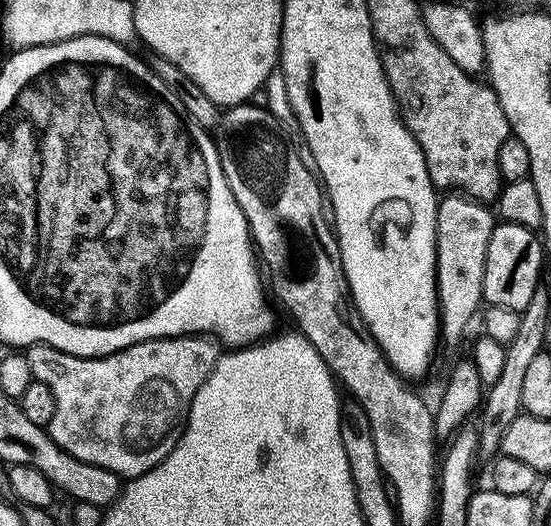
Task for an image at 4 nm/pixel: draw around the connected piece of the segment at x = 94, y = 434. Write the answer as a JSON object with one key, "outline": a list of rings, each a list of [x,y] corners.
{"outline":[[[145,341],[139,345],[133,345],[130,349],[125,349],[119,353],[113,353],[111,357],[77,357],[68,355],[64,351],[56,351],[47,345],[32,345],[25,350],[28,364],[32,366],[32,375],[39,386],[47,385],[50,388],[50,397],[54,400],[54,418],[48,424],[48,432],[53,441],[58,444],[68,455],[83,461],[88,465],[104,467],[112,471],[120,478],[133,479],[143,477],[148,471],[152,471],[175,449],[182,438],[182,431],[186,427],[186,422],[190,420],[190,408],[178,403],[178,397],[174,389],[162,379],[162,375],[178,375],[178,367],[172,367],[172,345],[166,345],[163,341]]]}

